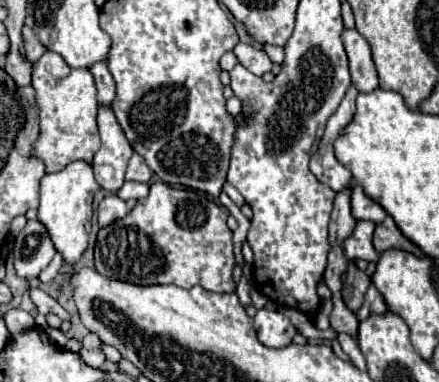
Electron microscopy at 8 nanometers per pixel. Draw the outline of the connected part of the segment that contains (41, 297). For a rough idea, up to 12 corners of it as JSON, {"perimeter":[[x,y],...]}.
{"perimeter":[[36,287],[28,289],[32,303],[42,313],[54,311],[70,321],[70,315],[62,311],[56,301]]}

